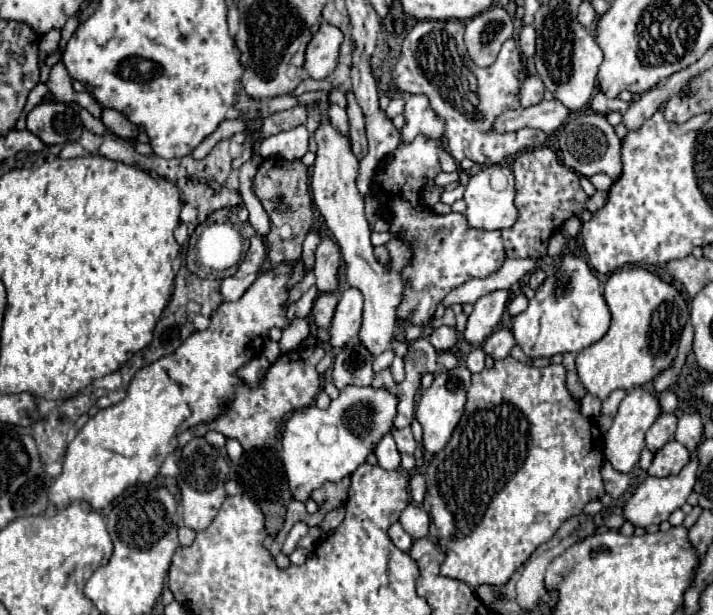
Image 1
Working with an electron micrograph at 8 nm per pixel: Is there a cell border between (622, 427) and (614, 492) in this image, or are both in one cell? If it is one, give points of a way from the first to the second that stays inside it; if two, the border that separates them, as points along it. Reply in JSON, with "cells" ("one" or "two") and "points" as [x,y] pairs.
{"cells":"two","points":[[605,460],[608,460],[616,471],[625,474],[632,474]]}

